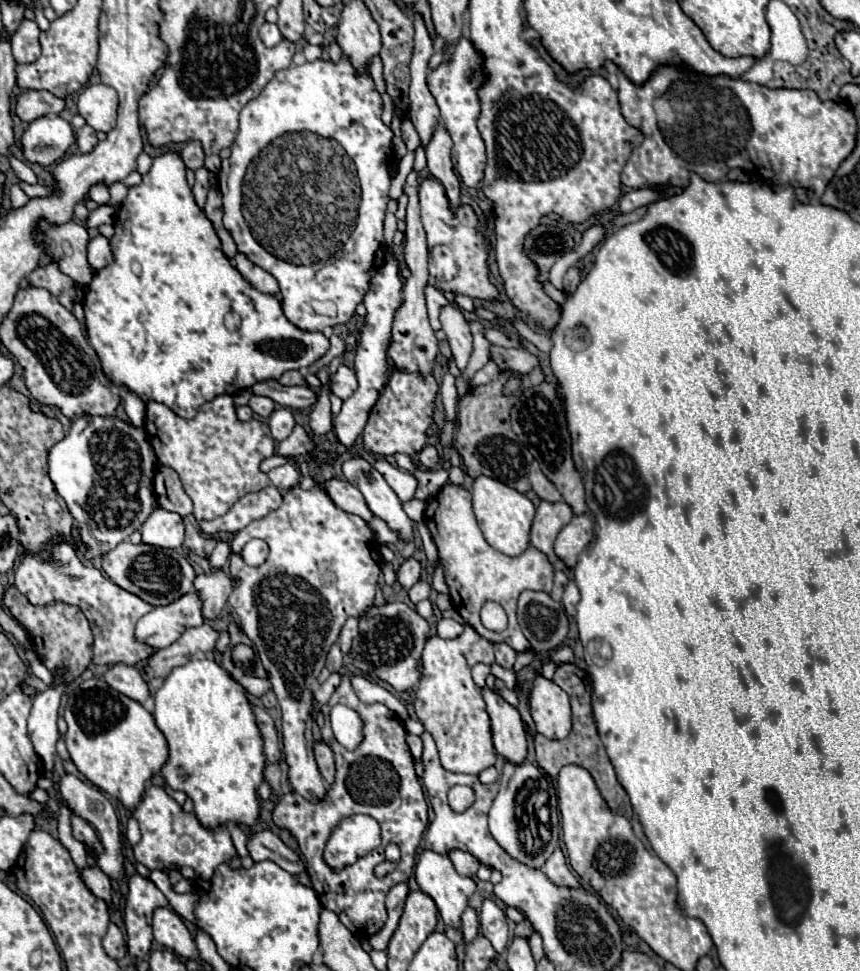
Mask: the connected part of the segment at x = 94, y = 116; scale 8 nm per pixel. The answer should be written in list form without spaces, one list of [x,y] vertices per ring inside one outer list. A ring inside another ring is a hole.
[[[91,84],[79,94],[79,114],[95,130],[109,132],[115,128],[117,120],[117,92],[105,84]]]

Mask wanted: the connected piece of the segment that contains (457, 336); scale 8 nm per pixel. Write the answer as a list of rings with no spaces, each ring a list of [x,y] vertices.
[[[447,304],[441,308],[439,320],[441,320],[443,332],[447,334],[447,342],[453,350],[455,362],[463,370],[473,352],[473,334],[469,330],[469,322],[463,318],[461,310],[453,304]]]

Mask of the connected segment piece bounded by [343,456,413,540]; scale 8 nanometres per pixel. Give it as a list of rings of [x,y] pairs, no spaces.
[[[361,456],[349,458],[343,462],[343,476],[349,484],[363,492],[371,512],[385,520],[393,530],[399,532],[403,540],[413,540],[411,520],[401,508],[401,500],[385,482],[385,478]]]

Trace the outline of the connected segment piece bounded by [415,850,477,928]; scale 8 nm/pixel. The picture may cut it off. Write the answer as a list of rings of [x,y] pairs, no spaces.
[[[425,850],[419,856],[417,866],[415,866],[415,878],[417,878],[419,888],[435,900],[437,910],[439,910],[443,922],[447,926],[451,926],[451,928],[461,928],[461,914],[469,906],[469,898],[471,898],[471,894],[477,888],[475,880],[459,876],[455,872],[455,868],[453,868],[453,864],[451,864],[447,854],[437,854],[437,852],[431,852],[431,850]]]

